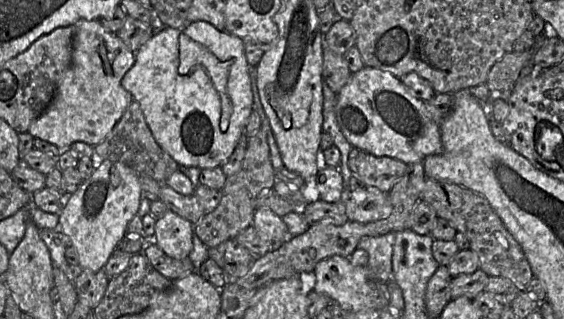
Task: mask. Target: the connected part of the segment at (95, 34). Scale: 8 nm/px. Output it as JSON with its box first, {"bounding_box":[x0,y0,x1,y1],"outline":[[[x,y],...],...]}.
{"bounding_box":[28,20,136,149],"outline":[[[79,20],[74,26],[72,61],[61,79],[56,93],[45,110],[30,124],[28,132],[34,137],[69,149],[75,142],[96,146],[101,143],[134,101],[131,93],[121,85],[125,73],[134,65],[136,52],[115,34],[106,30],[98,20]]]}

